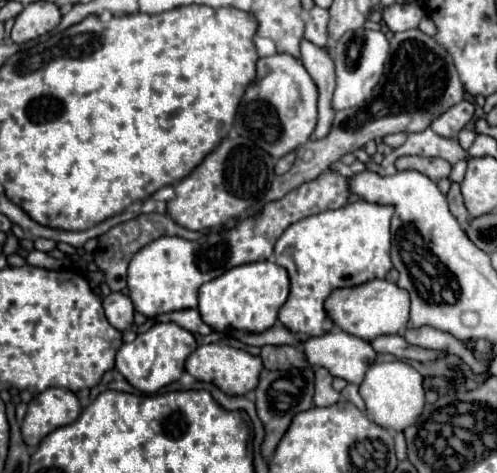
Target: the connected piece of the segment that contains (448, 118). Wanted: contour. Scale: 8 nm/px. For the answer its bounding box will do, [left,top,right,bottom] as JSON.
[431,101,475,139]

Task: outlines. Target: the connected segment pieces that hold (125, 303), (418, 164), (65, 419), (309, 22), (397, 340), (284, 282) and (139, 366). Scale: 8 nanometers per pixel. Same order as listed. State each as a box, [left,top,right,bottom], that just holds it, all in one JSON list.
[[103,293,133,331],[395,157,451,181],[21,387,81,447],[305,7,329,45],[371,335,445,361],[199,261,289,333],[115,323,197,393]]

